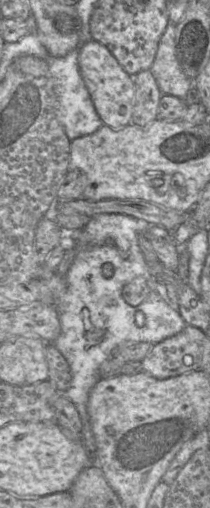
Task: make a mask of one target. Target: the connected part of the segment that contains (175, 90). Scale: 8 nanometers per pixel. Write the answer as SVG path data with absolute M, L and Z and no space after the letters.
M169 22L162 34L151 72L162 94L185 100L194 81L183 72L176 55L176 24Z

